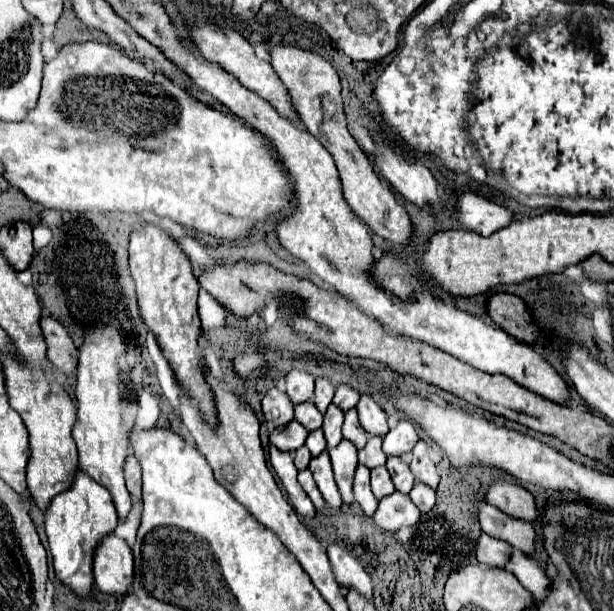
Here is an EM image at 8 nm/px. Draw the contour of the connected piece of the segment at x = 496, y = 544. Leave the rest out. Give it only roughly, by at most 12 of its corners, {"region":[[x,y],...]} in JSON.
{"region":[[481,534],[477,560],[485,566],[505,566],[511,546]]}

